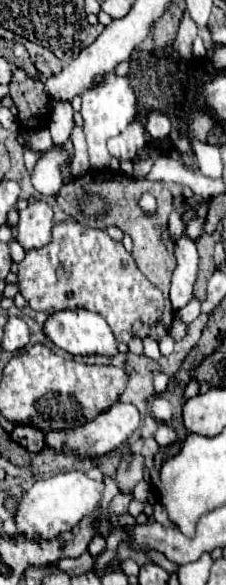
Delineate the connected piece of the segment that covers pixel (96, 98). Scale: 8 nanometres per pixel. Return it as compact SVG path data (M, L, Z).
M107 73L107 75L95 77L95 85L93 85L91 89L85 89L85 91L81 93L81 99L83 99L83 107L81 107L83 131L85 131L85 135L87 135L91 169L93 169L93 171L107 171L107 169L109 169L109 161L111 161L111 155L109 155L105 143L107 143L109 137L119 135L121 131L125 131L125 127L127 127L131 121L135 121L139 95L137 95L135 89L131 87L129 75Z

